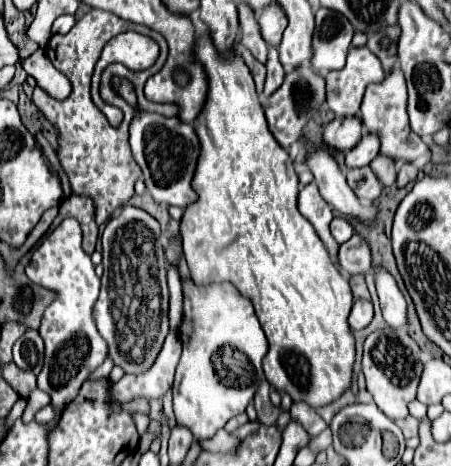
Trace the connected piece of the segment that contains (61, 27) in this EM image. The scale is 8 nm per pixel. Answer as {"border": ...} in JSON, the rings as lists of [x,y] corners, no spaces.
{"border":[[[59,16],[55,22],[53,22],[53,34],[67,34],[75,24],[75,16]]]}

